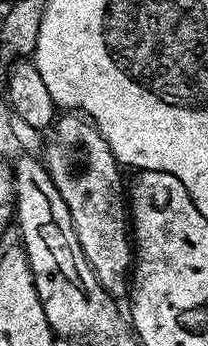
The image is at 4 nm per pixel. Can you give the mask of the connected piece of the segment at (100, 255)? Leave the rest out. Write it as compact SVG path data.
M65 112L62 115L44 135L46 138L43 163L55 188L70 209L71 223L74 224L83 254L94 268L103 288L113 299L121 300L124 294L126 297L130 293L131 267L135 261L135 250L131 245L131 218L127 213L127 190L124 185L121 187L123 170L101 131L88 118L77 112Z

